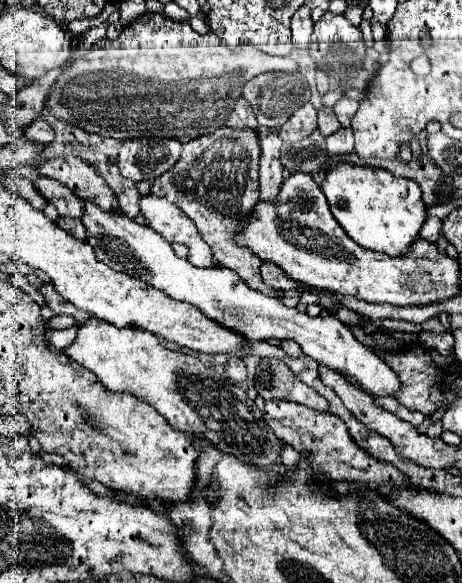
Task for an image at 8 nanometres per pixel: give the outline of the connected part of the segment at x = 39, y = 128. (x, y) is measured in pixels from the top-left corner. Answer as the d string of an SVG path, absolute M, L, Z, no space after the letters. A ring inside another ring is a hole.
M39 118L39 120L33 120L33 124L29 124L29 128L25 128L23 138L31 140L31 142L39 142L39 144L49 144L53 140L53 130L43 118Z

